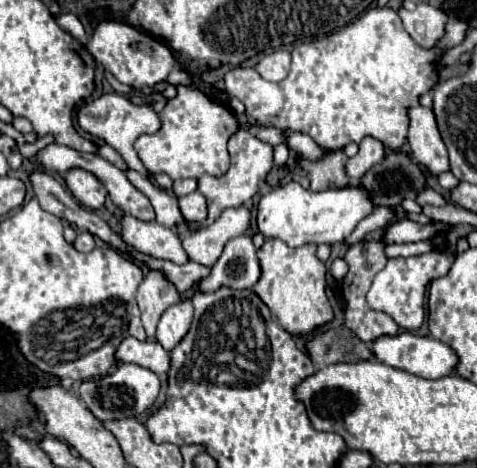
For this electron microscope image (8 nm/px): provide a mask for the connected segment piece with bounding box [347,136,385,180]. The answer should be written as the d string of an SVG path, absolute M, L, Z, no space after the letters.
M365 136L359 142L359 152L347 162L347 176L351 176L351 180L363 176L375 162L381 162L383 156L385 156L383 142L379 142L373 136Z

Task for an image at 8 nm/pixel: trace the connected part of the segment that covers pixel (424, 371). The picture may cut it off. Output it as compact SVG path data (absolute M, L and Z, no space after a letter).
M401 332L397 336L379 336L371 342L371 350L379 362L397 370L405 370L419 378L443 378L451 374L457 364L457 354L447 344L429 336L415 336L411 332Z

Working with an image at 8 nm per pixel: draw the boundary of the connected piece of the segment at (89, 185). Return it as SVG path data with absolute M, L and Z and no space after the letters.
M71 168L65 176L65 184L75 196L75 200L79 200L83 206L91 210L97 210L103 206L107 190L91 172L81 168Z

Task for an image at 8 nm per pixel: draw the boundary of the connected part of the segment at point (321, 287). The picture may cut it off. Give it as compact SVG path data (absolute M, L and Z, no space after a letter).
M267 238L257 250L261 278L251 290L291 334L307 334L333 318L333 310L325 294L325 264L315 256L315 250L317 246L289 248L285 242L275 238Z

